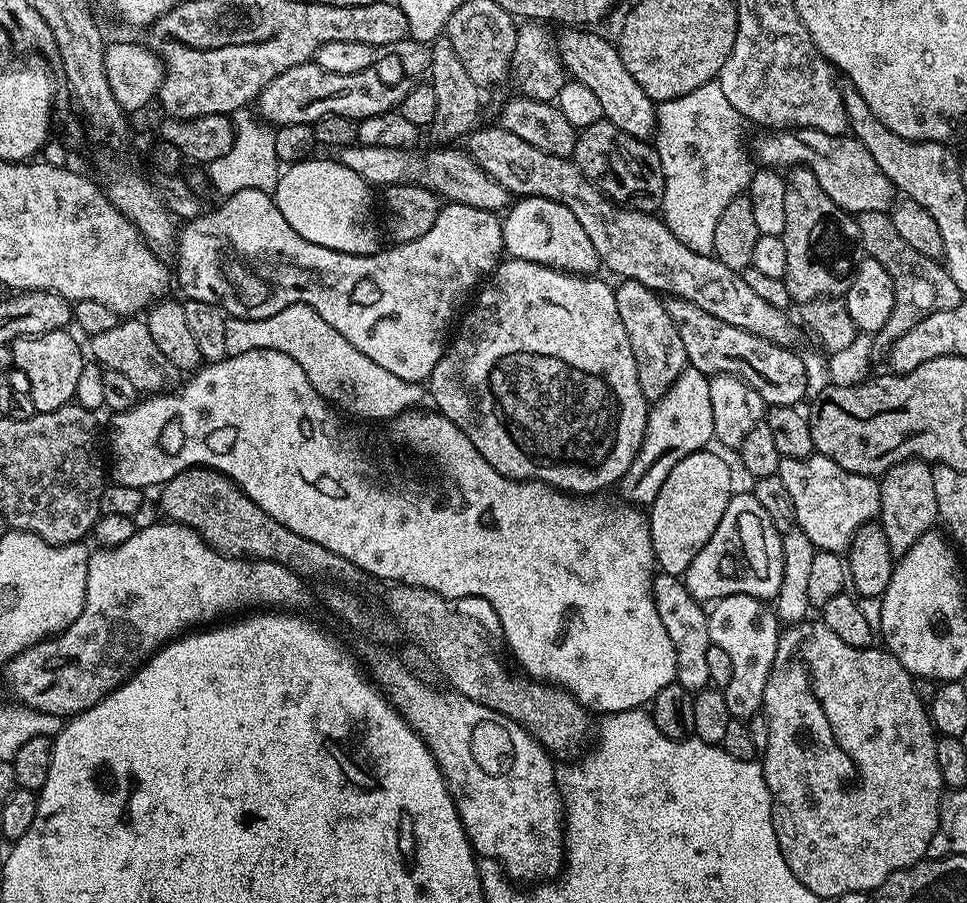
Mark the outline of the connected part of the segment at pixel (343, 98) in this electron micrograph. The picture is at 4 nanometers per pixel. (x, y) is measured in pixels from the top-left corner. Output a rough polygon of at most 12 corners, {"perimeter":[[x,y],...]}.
{"perimeter":[[299,64],[260,91],[261,121],[357,122],[395,112],[409,85],[375,70]]}

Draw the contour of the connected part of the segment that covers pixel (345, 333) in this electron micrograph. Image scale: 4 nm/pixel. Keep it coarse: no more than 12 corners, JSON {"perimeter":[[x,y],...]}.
{"perimeter":[[262,190],[178,232],[174,280],[237,320],[305,304],[427,381],[505,255],[445,203],[369,256],[306,242]]}

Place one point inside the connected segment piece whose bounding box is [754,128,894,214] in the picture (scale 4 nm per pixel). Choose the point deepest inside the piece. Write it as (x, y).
(845, 169)

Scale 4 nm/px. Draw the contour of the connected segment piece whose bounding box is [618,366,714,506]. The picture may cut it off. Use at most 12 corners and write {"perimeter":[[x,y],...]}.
{"perimeter":[[686,366],[648,409],[622,474],[650,506],[670,470],[714,440],[710,378]]}

